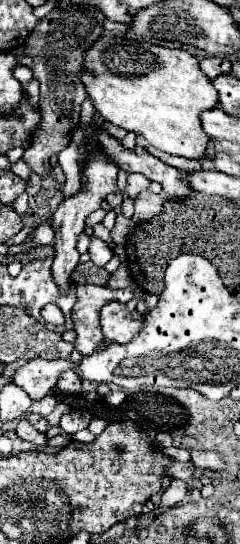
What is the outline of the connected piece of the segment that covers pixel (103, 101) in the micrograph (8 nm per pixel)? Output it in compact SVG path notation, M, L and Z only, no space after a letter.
M104 34L84 54L80 82L104 120L142 134L168 154L206 160L208 136L200 126L200 114L216 106L218 94L190 52Z

